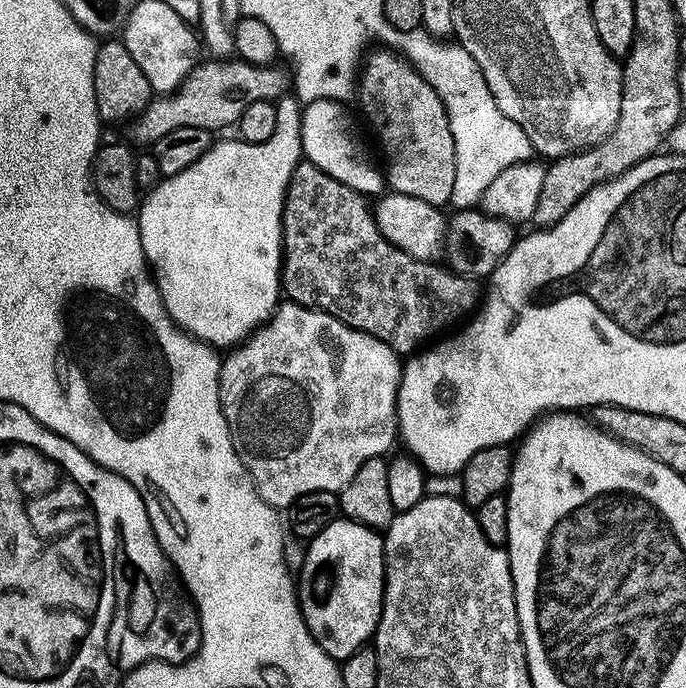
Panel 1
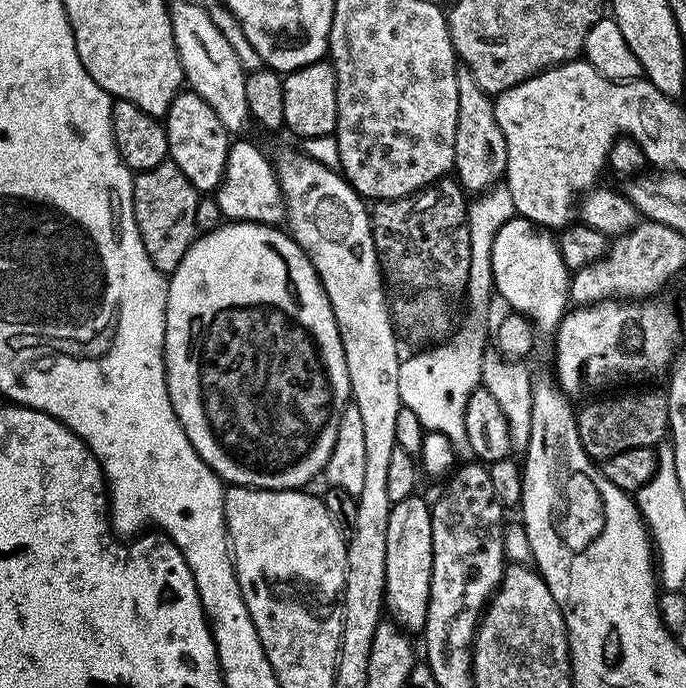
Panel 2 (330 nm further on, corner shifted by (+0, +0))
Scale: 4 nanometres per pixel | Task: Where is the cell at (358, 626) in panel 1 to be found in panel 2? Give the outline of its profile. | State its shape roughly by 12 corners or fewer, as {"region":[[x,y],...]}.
{"region":[[420,494],[391,505],[386,608],[425,631],[432,509]]}

